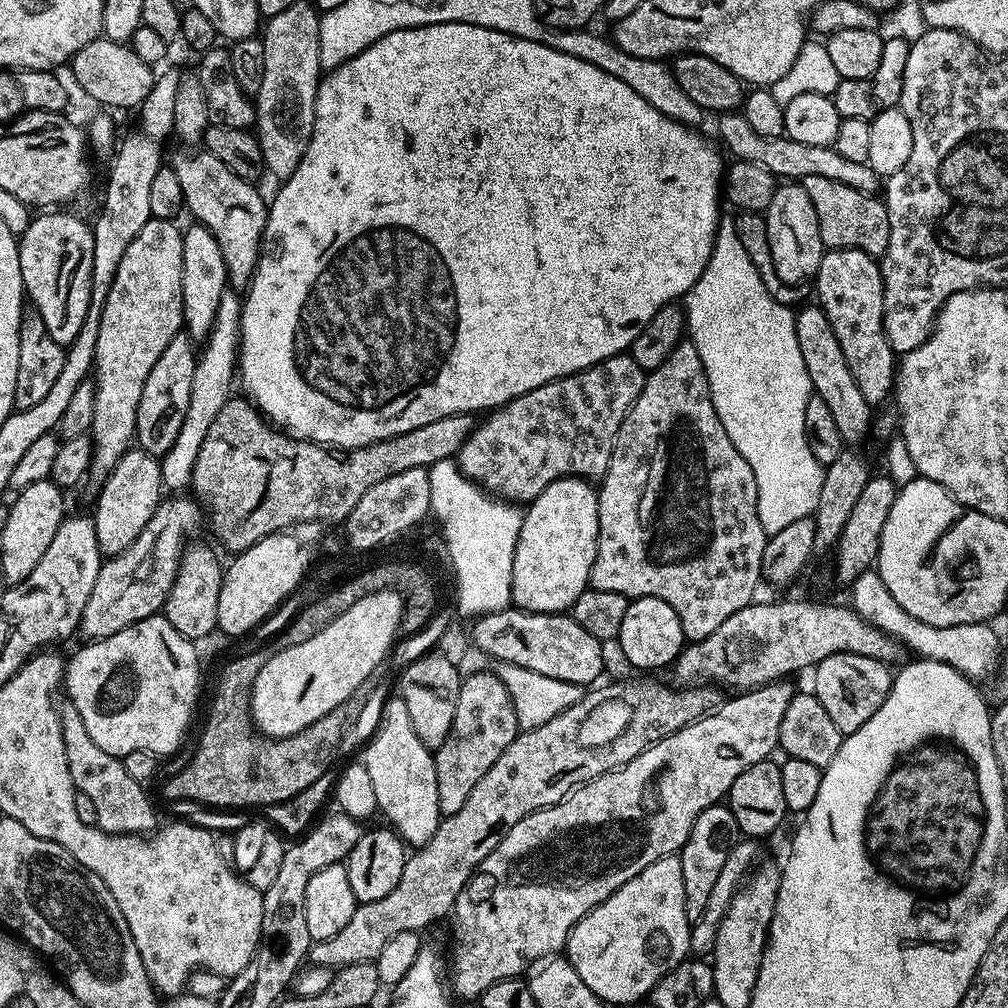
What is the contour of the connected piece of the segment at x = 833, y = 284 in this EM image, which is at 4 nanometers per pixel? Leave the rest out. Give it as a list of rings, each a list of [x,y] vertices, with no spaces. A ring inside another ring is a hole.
[[[833,248],[825,251],[814,277],[819,307],[834,326],[834,334],[842,348],[848,352],[860,352],[860,348],[872,348],[872,340],[884,331],[884,279],[877,257],[853,248]]]

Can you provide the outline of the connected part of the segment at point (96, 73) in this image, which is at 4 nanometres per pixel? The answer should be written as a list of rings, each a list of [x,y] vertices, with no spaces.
[[[98,39],[82,46],[70,61],[72,76],[76,84],[92,100],[105,104],[108,108],[139,109],[140,104],[150,94],[155,73],[153,67],[144,63],[127,43],[118,40]]]

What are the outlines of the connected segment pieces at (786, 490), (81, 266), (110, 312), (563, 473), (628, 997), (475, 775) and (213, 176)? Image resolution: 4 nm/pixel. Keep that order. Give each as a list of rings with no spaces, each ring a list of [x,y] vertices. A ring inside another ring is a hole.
[[[721,223],[716,233],[716,244],[710,254],[710,262],[706,262],[706,270],[702,270],[702,278],[694,282],[694,286],[688,291],[688,295],[683,297],[682,307],[686,313],[686,332],[690,337],[693,346],[697,348],[698,355],[702,360],[702,366],[705,367],[706,378],[709,382],[709,394],[712,395],[714,410],[726,429],[726,434],[730,437],[730,442],[750,462],[750,468],[754,471],[754,482],[758,485],[758,518],[762,522],[764,531],[772,537],[780,530],[792,522],[797,522],[800,518],[812,516],[818,506],[818,496],[822,494],[822,482],[825,471],[825,465],[810,454],[810,446],[806,438],[806,402],[810,402],[813,396],[810,374],[806,374],[806,361],[802,359],[802,349],[798,346],[798,334],[796,333],[796,312],[789,305],[778,302],[766,290],[754,262],[750,262],[750,254],[746,254],[746,249],[742,246],[742,238],[738,238],[735,223]]]
[[[48,210],[45,216],[32,218],[24,233],[18,236],[20,250],[20,269],[22,282],[31,307],[42,314],[42,322],[46,322],[46,330],[50,330],[50,338],[54,342],[69,346],[78,336],[82,324],[86,320],[87,308],[91,298],[91,268],[94,266],[93,229],[84,225],[76,216],[67,216],[64,210]]]
[[[148,220],[146,226],[138,231],[114,274],[113,285],[102,306],[102,316],[98,327],[94,379],[96,393],[94,394],[94,422],[91,438],[94,446],[92,465],[88,471],[90,480],[96,486],[103,484],[114,470],[114,466],[122,456],[133,447],[136,439],[136,415],[138,402],[142,396],[142,388],[149,377],[154,362],[161,357],[170,340],[184,328],[182,304],[182,258],[183,236],[179,223],[171,220]]]
[[[621,354],[611,356],[602,362],[598,362],[594,366],[590,366],[585,372],[575,372],[569,376],[564,376],[560,380],[555,380],[549,384],[538,386],[534,390],[530,390],[526,394],[522,394],[518,398],[511,400],[509,404],[504,404],[501,408],[489,411],[485,424],[477,423],[472,433],[465,440],[465,444],[460,448],[458,453],[458,465],[460,470],[472,480],[473,483],[479,485],[485,492],[497,497],[503,501],[509,502],[530,502],[534,498],[538,498],[538,494],[542,494],[542,490],[546,490],[546,486],[550,486],[550,482],[561,480],[567,476],[579,476],[589,482],[599,481],[606,474],[606,470],[610,466],[610,458],[612,457],[612,448],[616,444],[616,435],[622,426],[622,422],[626,418],[626,414],[630,410],[630,406],[638,398],[640,391],[643,389],[646,373],[644,369],[638,366],[638,362],[634,362],[631,354]]]
[[[679,855],[658,858],[642,874],[630,878],[610,898],[606,898],[594,910],[579,920],[568,935],[566,959],[578,970],[578,978],[598,994],[605,1005],[632,1004],[651,993],[654,985],[667,972],[674,970],[689,955],[688,930],[690,921],[686,918],[686,902],[682,886],[682,862]]]
[[[484,678],[461,679],[458,706],[454,706],[454,722],[450,726],[450,734],[446,734],[446,742],[434,752],[441,817],[458,814],[458,810],[462,810],[462,805],[466,798],[470,798],[474,786],[478,786],[482,774],[486,774],[486,770],[498,762],[506,746],[510,746],[510,742],[514,742],[521,731],[510,690],[506,690],[498,678],[480,679]]]
[[[184,150],[171,157],[170,166],[178,174],[182,185],[185,209],[192,211],[192,220],[203,224],[217,239],[228,271],[228,284],[236,290],[247,289],[256,272],[260,257],[260,243],[268,221],[268,204],[251,180],[243,180],[205,150]],[[199,151],[199,152],[196,152]]]

